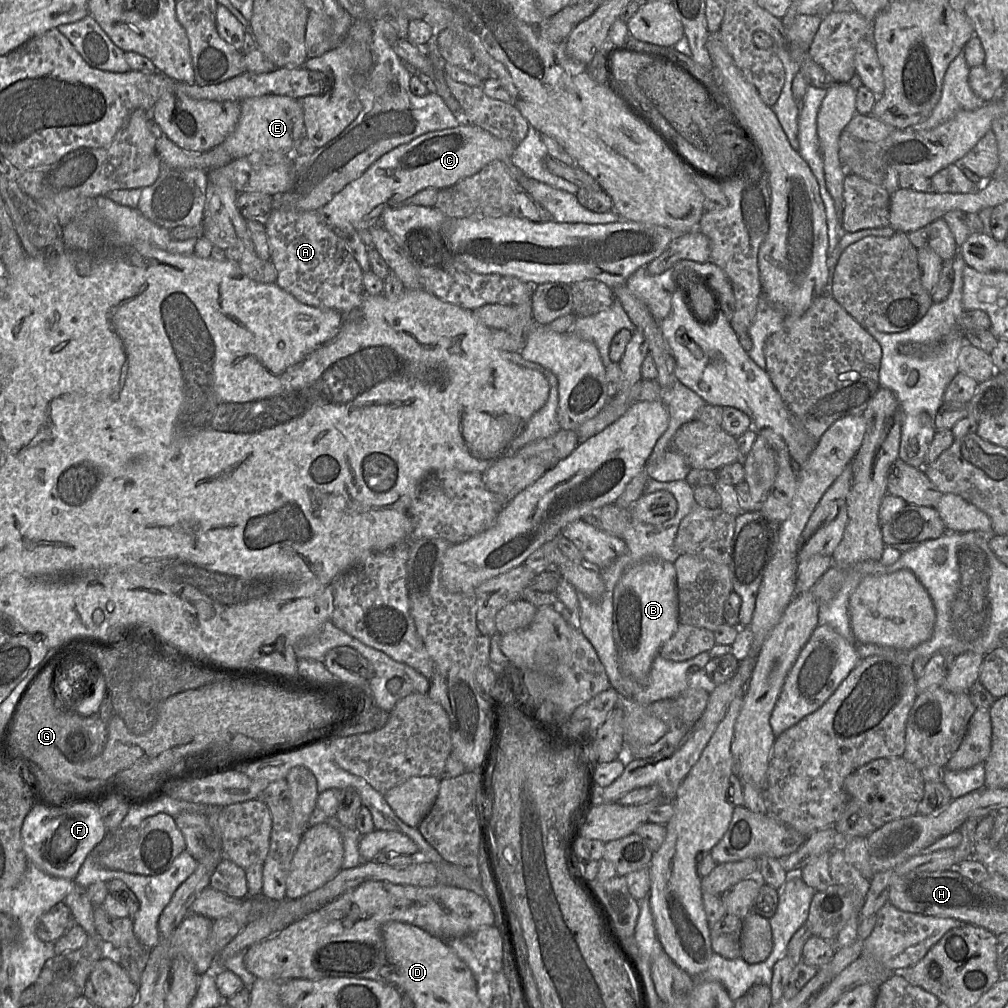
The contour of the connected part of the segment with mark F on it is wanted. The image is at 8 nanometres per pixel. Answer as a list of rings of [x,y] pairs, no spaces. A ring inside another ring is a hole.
[[[75,804],[66,808],[49,808],[35,805],[26,815],[22,828],[22,848],[28,860],[28,866],[33,865],[44,873],[59,878],[74,881],[86,857],[104,839],[107,830],[104,826],[99,806],[93,804]]]

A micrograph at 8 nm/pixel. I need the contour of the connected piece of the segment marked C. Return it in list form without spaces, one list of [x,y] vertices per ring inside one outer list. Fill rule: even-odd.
[[[463,122],[454,128],[422,134],[381,156],[359,178],[335,194],[318,210],[318,214],[333,229],[353,228],[357,232],[365,232],[379,225],[380,217],[389,205],[424,189],[450,187],[476,174],[493,160],[508,160],[516,147],[510,141]]]

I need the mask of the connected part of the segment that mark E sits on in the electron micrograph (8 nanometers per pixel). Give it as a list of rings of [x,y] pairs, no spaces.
[[[264,95],[240,102],[241,115],[237,126],[223,143],[205,152],[188,152],[174,144],[165,134],[156,140],[156,152],[161,164],[178,169],[203,168],[210,170],[224,166],[235,159],[253,154],[279,153],[291,155],[298,141],[304,137],[304,112],[296,98],[282,95]]]

